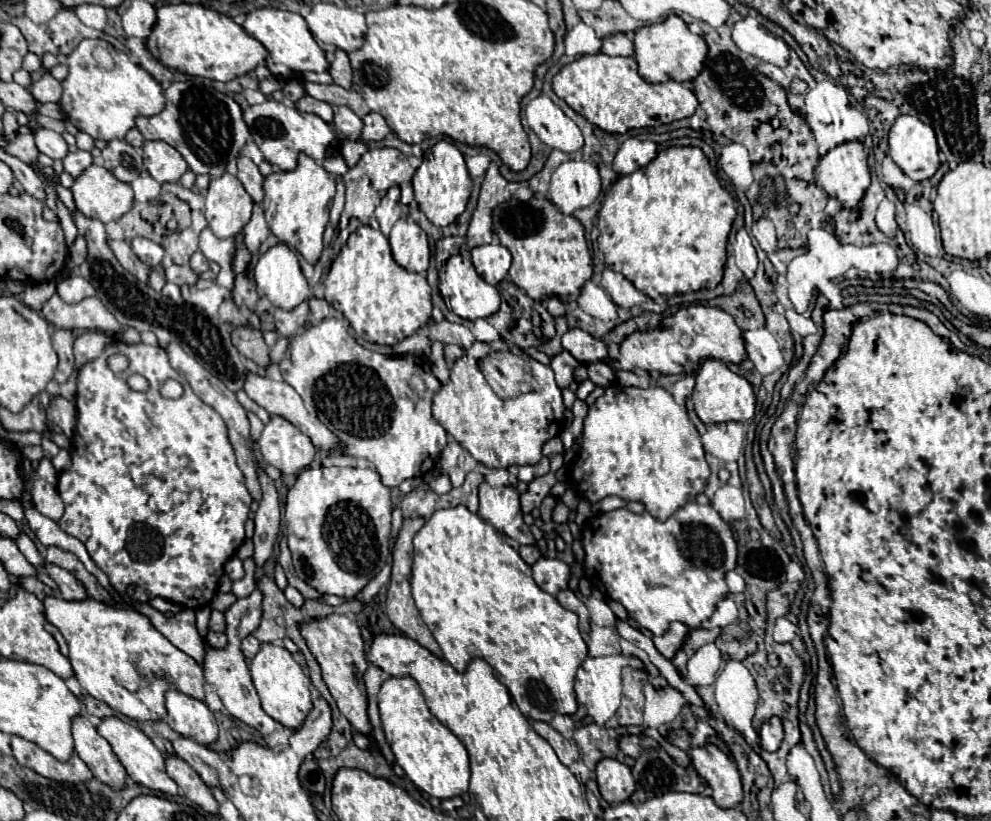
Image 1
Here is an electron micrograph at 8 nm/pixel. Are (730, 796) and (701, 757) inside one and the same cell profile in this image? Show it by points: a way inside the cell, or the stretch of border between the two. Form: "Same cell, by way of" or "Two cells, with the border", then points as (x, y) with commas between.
Same cell, by way of (726, 775)

